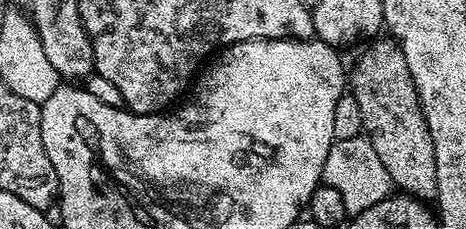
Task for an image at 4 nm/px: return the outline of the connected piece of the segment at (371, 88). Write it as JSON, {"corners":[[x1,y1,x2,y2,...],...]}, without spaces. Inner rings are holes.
{"corners":[[391,38,373,39,365,48,368,49,361,54,360,61,350,68,350,95,358,102,358,110,362,110,362,122,368,141,374,146,382,166,386,166,386,174,390,174,393,185,401,193,425,202,435,201,438,166,434,166,434,142,430,142,430,130,422,114,414,78,410,76,410,66,406,66,406,54,402,54,399,44]]}

